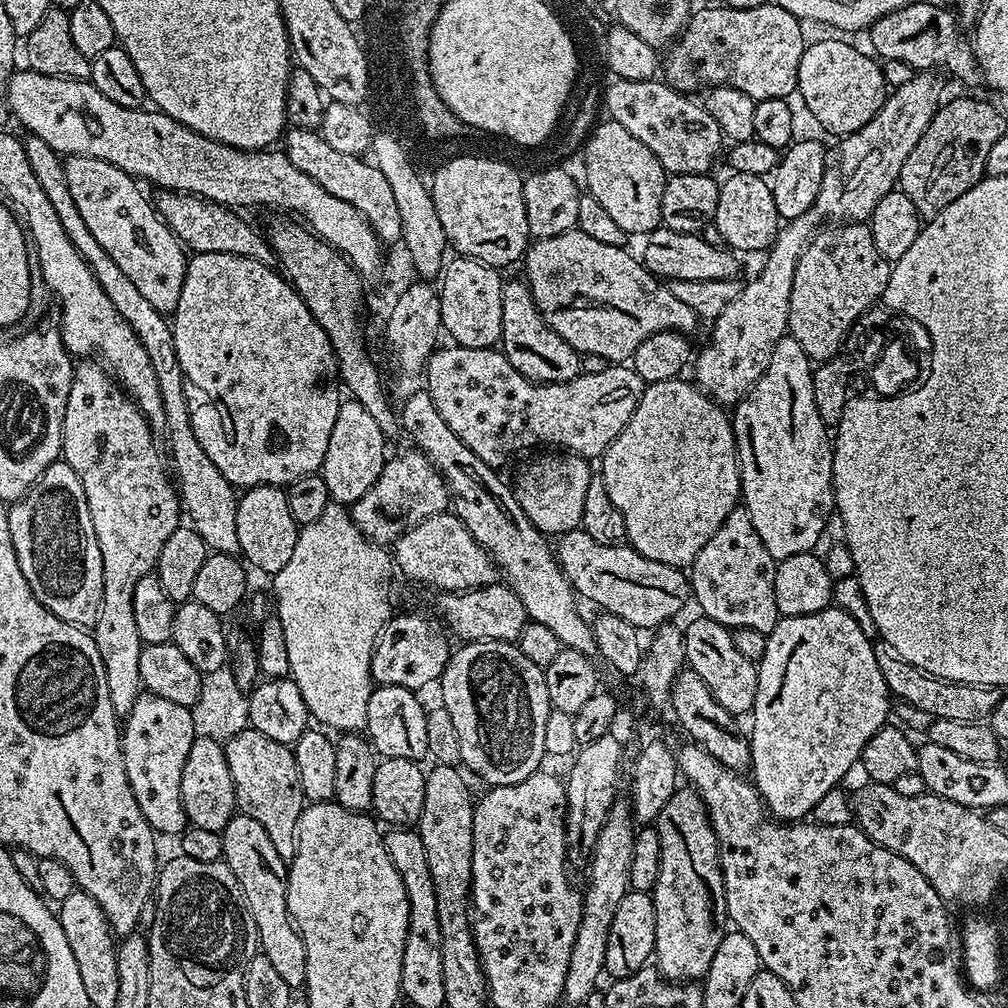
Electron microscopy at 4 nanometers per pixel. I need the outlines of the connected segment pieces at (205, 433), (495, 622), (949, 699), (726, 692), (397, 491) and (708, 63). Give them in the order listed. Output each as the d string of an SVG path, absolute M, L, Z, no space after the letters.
M195 253L189 259L186 278L182 282L182 294L170 323L174 334L174 350L178 350L178 362L184 371L185 381L208 399L208 412L193 411L194 438L198 438L202 450L206 450L210 462L214 462L214 466L222 470L222 478L226 478L226 482L230 482L237 490L247 490L259 484L289 486L296 480L323 469L326 446L330 446L330 430L334 430L334 418L338 418L342 403L342 384L338 379L336 356L332 352L328 335L310 314L310 310L304 305L304 299L275 267L234 254Z
M503 582L495 584L483 584L480 588L472 588L469 592L446 592L439 597L440 608L444 611L443 623L448 623L447 631L453 637L457 636L457 641L467 642L470 640L507 640L509 642L519 641L522 630L528 625L528 611L526 606L522 606L522 598L514 594L514 590Z
M883 642L873 643L874 658L878 658L878 670L882 670L882 678L886 678L889 693L899 703L909 704L924 710L933 720L950 718L950 722L974 722L979 724L991 717L994 706L998 706L1002 692L994 686L981 684L963 684L953 680L943 680L937 676L918 670L918 666L910 666L900 656L893 654Z
M703 614L697 617L697 620L690 621L682 628L687 667L698 674L706 686L710 686L710 694L714 694L714 698L718 698L718 702L722 702L722 706L726 706L726 710L730 710L733 716L740 718L743 712L744 715L751 713L756 697L757 665L736 649L729 629Z
M411 451L404 452L393 460L392 457L385 459L378 482L374 482L374 486L350 506L352 521L356 523L360 533L374 544L395 545L399 536L416 527L418 522L439 512L449 511L450 497L444 477L425 458L423 452Z
M766 2L757 8L721 6L693 11L684 30L671 41L668 57L663 57L663 79L685 94L696 94L699 88L708 90L713 86L728 85L748 94L754 101L791 97L791 92L793 95L797 91L798 62L802 62L806 47L800 28L803 28L801 21L774 2Z

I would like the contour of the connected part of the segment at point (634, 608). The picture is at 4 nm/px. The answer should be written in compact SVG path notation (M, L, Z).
M577 527L572 532L567 532L555 545L554 551L559 559L561 568L564 569L564 577L572 584L572 591L577 597L589 600L597 604L597 609L614 614L618 618L626 618L636 628L641 630L655 630L661 624L675 621L676 615L690 604L690 580L681 569L654 562L642 554L638 554L627 543L606 546L602 542L594 542L590 534L584 532L583 527Z

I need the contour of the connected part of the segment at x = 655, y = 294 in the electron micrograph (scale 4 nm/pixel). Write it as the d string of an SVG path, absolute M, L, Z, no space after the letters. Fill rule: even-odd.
M573 230L554 238L533 239L522 257L523 279L532 291L532 301L544 315L544 321L574 350L583 355L602 355L609 362L631 361L634 350L655 332L692 334L698 317L686 302L674 298L671 287L653 276L639 259L628 253L627 247L606 246L590 238L590 234Z

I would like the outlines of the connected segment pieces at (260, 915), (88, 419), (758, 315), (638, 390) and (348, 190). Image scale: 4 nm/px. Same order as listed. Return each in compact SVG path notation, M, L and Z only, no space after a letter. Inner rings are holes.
M232 816L220 841L224 851L223 863L227 864L234 878L238 878L238 886L242 886L242 894L250 906L259 951L266 958L270 958L275 972L286 981L288 988L303 989L306 978L306 946L286 906L288 864L280 857L278 850L274 850L274 842L270 842L266 829L249 816Z
M80 362L75 365L74 379L70 386L70 394L66 398L66 414L64 415L64 447L62 459L68 463L78 474L82 482L82 490L86 494L86 506L90 506L90 522L94 522L94 538L98 538L98 550L102 550L102 606L96 619L94 639L98 646L98 654L102 658L102 666L106 670L106 690L110 690L110 706L114 706L114 714L117 718L123 718L130 714L134 708L134 702L142 694L140 675L138 674L138 658L140 657L140 635L138 626L134 626L134 586L138 586L138 580L149 575L155 569L158 558L162 554L162 546L166 546L166 538L174 534L174 530L182 524L182 505L178 495L178 488L170 479L169 469L166 467L166 460L160 457L156 449L156 440L152 437L152 428L148 425L145 413L130 399L127 392L120 387L119 383L110 375L107 367L100 362Z
M921 71L919 74L913 74L910 82L906 82L906 86L891 89L887 93L884 105L878 110L878 114L874 114L874 118L870 118L870 122L866 122L866 126L862 126L862 130L843 137L837 143L840 145L828 152L826 170L822 174L822 190L818 190L818 198L814 202L814 206L810 210L806 210L806 214L798 214L798 218L787 221L781 227L776 234L775 242L772 243L771 248L767 249L767 260L762 267L762 272L751 277L747 281L749 284L745 283L741 287L738 298L734 298L734 302L730 302L730 306L726 306L726 310L722 310L722 314L718 314L718 318L711 321L712 333L708 336L708 345L701 352L699 349L694 360L694 368L696 364L695 383L700 391L708 395L711 400L715 400L721 406L735 406L752 391L758 378L762 378L774 346L778 346L778 342L788 332L790 290L792 289L794 270L798 266L798 258L804 253L804 247L812 241L822 222L867 221L872 215L874 206L878 206L878 202L882 202L882 198L886 198L886 194L897 187L902 162L906 162L910 150L914 150L914 146L918 146L918 138L922 138L926 126L930 126L934 114L940 109L942 103L940 84L932 75L931 71Z
M437 347L428 360L426 390L432 396L442 418L446 418L446 426L450 426L450 430L454 430L460 441L474 450L474 454L478 454L482 462L497 470L503 469L503 464L515 452L532 448L535 444L553 444L553 449L585 458L603 457L614 438L618 438L618 434L626 426L626 422L630 422L630 414L634 414L646 387L631 366L609 366L598 374L581 374L566 382L535 384L533 380L518 374L518 370L510 366L503 351L495 347L444 347Z
M289 127L282 137L282 150L290 158L290 162L294 162L294 166L298 166L298 170L302 170L302 174L314 178L314 182L318 182L318 186L322 186L322 190L334 194L334 198L342 198L342 202L350 202L350 206L354 206L354 210L358 210L358 214L362 214L366 218L366 222L370 222L370 226L381 244L391 246L391 244L399 245L401 243L402 214L398 214L398 205L395 204L394 194L390 191L390 182L386 182L382 170L378 170L375 163L368 161L367 164L364 161L366 159L360 156L342 154L341 151L334 150L330 142L326 142L319 131L311 128Z

